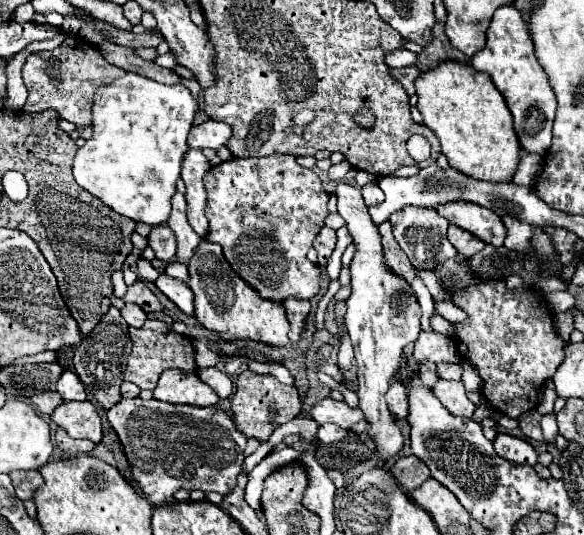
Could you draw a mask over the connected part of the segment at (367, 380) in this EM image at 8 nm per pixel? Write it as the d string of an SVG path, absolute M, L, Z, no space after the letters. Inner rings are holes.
M338 183L334 191L338 199L338 213L344 217L348 231L352 233L356 255L350 263L352 273L352 295L346 301L346 329L350 333L354 355L358 363L358 407L366 415L368 421L368 435L376 443L378 453L386 453L386 462L394 458L404 445L404 437L400 433L400 427L396 425L396 419L386 407L384 393L390 387L390 379L396 377L402 357L402 347L410 341L418 339L420 329L420 305L412 293L412 287L394 275L384 265L382 245L378 227L372 223L368 209L364 205L364 199L360 195L360 189L350 183Z

